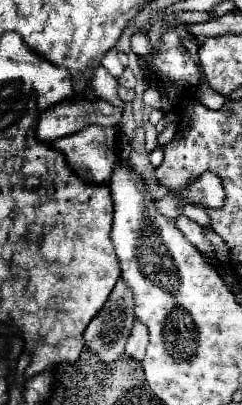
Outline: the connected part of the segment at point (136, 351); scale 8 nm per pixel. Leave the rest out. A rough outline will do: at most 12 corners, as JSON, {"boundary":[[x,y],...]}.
{"boundary":[[136,321],[126,343],[126,355],[142,361],[148,329]]}

